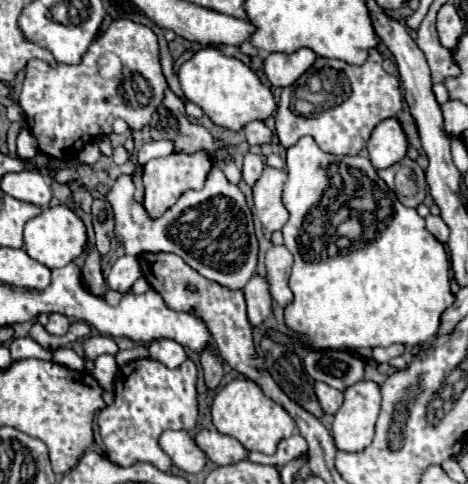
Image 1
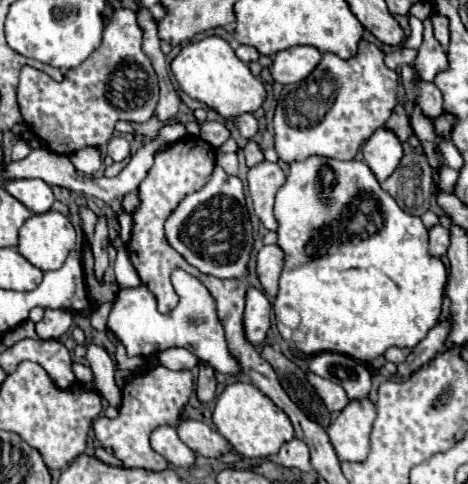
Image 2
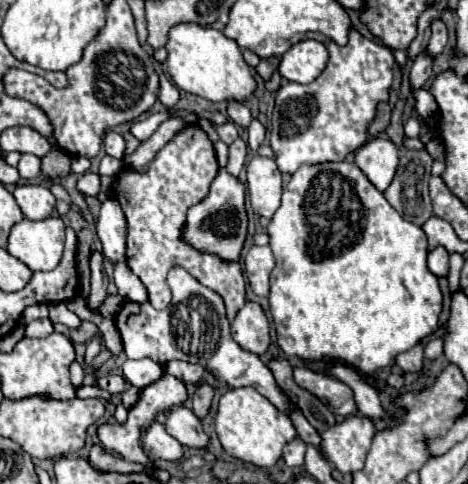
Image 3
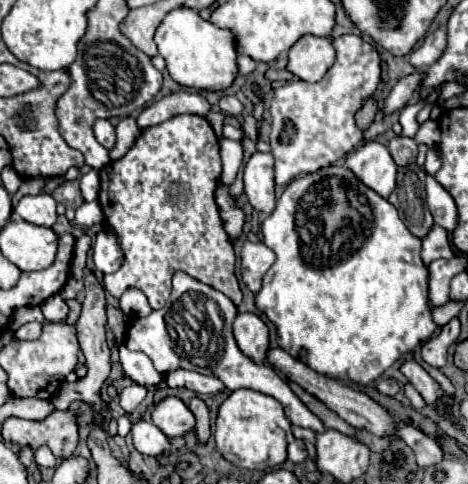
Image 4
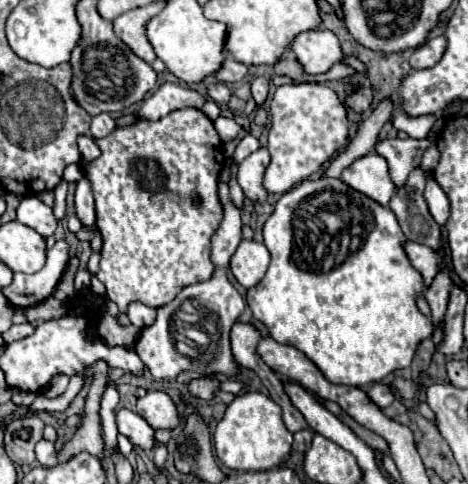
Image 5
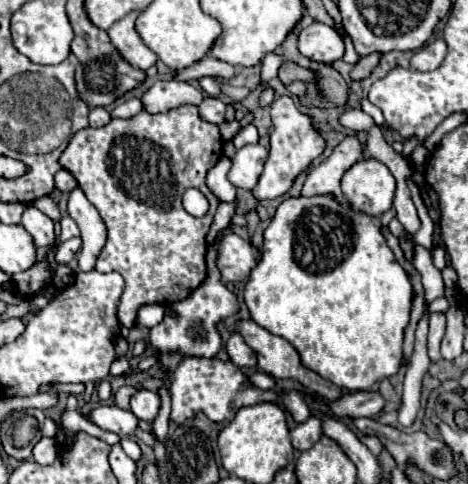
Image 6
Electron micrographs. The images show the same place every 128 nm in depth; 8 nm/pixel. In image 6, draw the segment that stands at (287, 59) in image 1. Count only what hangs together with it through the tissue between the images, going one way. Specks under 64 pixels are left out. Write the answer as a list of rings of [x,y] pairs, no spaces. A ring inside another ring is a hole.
[[[312,22],[298,34],[298,50],[312,62],[332,64],[342,58],[344,42],[334,28],[320,22]]]

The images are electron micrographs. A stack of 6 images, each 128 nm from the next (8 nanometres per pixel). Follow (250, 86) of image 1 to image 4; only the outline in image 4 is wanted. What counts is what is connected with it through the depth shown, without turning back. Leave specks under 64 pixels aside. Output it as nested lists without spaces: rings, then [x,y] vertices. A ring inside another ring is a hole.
[[[176,8],[166,14],[160,28],[156,30],[156,44],[160,56],[166,60],[166,68],[174,82],[194,90],[222,92],[238,78],[238,50],[230,30],[222,30],[212,22],[200,18],[196,10]]]

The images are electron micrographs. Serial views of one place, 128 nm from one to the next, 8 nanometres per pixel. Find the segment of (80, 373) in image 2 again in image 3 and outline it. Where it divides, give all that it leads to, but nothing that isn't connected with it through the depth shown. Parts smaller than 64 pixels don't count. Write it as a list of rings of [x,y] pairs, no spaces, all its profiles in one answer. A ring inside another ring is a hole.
[[[118,374],[100,376],[98,380],[100,380],[100,388],[106,390],[106,392],[110,392],[110,394],[120,394],[120,392],[124,392],[124,382],[122,382],[124,378],[118,376]]]

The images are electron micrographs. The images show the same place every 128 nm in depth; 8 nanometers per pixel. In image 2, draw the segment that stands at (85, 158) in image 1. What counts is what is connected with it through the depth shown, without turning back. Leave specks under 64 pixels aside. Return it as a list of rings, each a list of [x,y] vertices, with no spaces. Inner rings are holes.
[[[92,146],[74,152],[74,154],[70,156],[70,160],[72,160],[72,164],[76,166],[76,170],[82,172],[82,174],[94,174],[94,172],[98,172],[100,166],[102,166],[100,152],[98,152],[98,148],[92,148]]]

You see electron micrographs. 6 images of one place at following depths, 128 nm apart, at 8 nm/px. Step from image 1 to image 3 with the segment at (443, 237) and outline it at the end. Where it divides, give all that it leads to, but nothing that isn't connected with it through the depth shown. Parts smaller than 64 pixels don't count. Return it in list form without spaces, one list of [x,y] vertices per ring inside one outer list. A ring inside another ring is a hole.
[[[434,248],[428,254],[428,268],[436,276],[446,276],[448,274],[448,252],[446,248]]]

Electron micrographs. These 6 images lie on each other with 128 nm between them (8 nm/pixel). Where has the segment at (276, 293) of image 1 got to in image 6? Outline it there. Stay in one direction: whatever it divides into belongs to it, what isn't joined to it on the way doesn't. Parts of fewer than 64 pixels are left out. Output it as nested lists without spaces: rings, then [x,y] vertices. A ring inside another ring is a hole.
[[[228,234],[220,242],[218,268],[224,282],[248,282],[252,268],[260,262],[262,250],[236,234]]]

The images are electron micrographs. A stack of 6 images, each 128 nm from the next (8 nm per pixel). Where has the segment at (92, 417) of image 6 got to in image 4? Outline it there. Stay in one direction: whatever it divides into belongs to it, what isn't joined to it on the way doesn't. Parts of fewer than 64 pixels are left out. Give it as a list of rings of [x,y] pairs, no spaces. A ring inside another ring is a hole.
[[[140,420],[132,426],[132,438],[136,450],[144,456],[160,456],[170,450],[170,438],[148,420]]]

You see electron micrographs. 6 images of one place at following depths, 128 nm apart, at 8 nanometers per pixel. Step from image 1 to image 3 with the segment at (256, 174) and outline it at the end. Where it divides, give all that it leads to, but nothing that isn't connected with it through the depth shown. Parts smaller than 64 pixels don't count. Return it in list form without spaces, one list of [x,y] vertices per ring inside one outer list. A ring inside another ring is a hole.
[[[254,120],[248,128],[248,146],[252,152],[256,152],[262,142],[264,142],[264,126],[258,120]]]

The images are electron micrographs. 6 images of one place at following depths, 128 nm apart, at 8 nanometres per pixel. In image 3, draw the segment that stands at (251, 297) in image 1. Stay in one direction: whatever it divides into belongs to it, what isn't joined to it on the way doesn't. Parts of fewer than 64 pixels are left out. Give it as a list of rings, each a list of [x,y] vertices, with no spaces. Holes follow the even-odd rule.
[[[246,302],[232,322],[234,340],[248,352],[264,354],[270,344],[270,324],[258,302]]]

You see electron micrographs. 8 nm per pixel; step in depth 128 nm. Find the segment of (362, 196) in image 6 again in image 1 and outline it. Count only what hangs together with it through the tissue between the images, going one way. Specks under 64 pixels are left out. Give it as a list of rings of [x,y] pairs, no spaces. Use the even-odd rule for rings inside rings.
[[[398,118],[382,120],[374,128],[374,132],[368,140],[370,160],[376,170],[388,168],[388,166],[396,164],[398,160],[402,160],[406,156],[406,150],[408,150],[408,140],[406,140],[404,128]]]

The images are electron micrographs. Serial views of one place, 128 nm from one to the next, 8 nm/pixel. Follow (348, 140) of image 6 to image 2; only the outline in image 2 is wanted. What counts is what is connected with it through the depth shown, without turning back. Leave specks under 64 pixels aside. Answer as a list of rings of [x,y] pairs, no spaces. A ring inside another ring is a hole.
[[[432,8],[432,14],[424,20],[424,42],[418,50],[418,58],[414,62],[414,68],[424,82],[432,82],[438,72],[448,70],[448,56],[442,50],[440,42],[432,34],[432,16],[436,16],[436,8]]]

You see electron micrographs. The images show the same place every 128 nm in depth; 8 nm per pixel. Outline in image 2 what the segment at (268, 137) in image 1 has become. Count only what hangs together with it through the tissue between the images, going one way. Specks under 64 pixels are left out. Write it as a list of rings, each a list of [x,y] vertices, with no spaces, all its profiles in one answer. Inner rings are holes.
[[[242,114],[236,118],[236,126],[240,130],[240,134],[246,138],[246,140],[252,140],[256,134],[258,134],[258,120],[252,116],[252,114]]]

